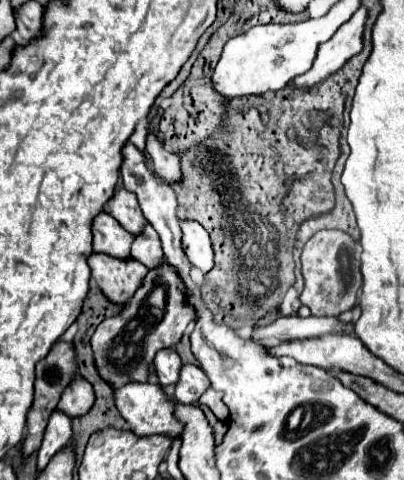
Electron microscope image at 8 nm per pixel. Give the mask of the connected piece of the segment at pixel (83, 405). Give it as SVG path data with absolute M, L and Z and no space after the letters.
M75 374L73 380L69 382L69 388L65 388L65 392L61 394L57 408L63 410L67 416L75 418L85 414L91 408L93 400L95 400L93 386L81 374Z

